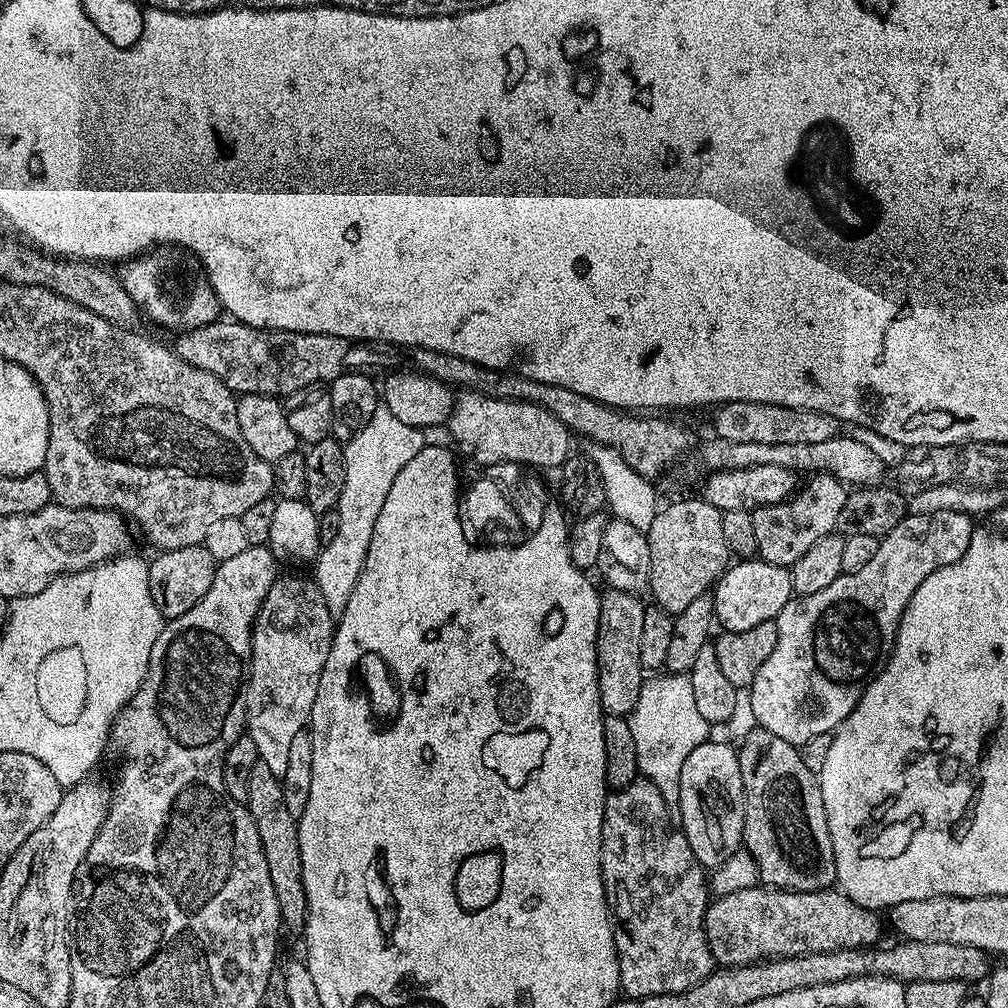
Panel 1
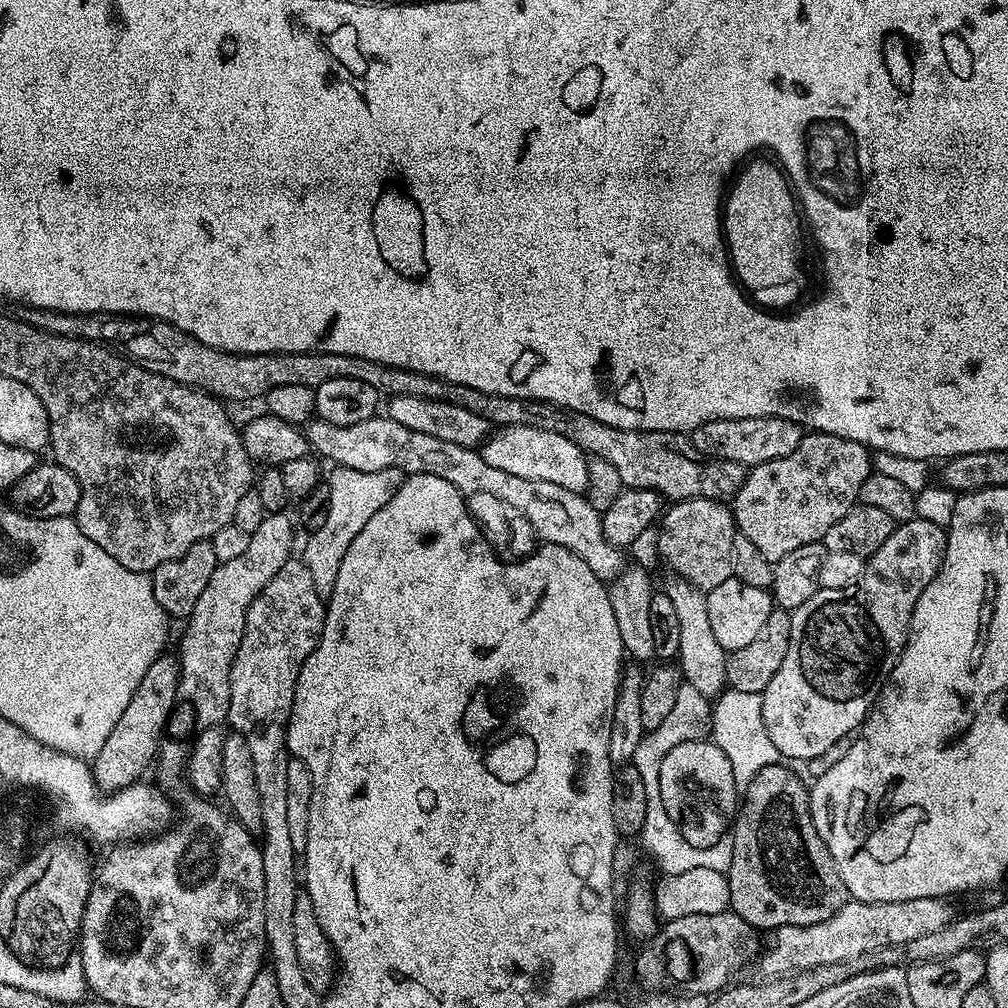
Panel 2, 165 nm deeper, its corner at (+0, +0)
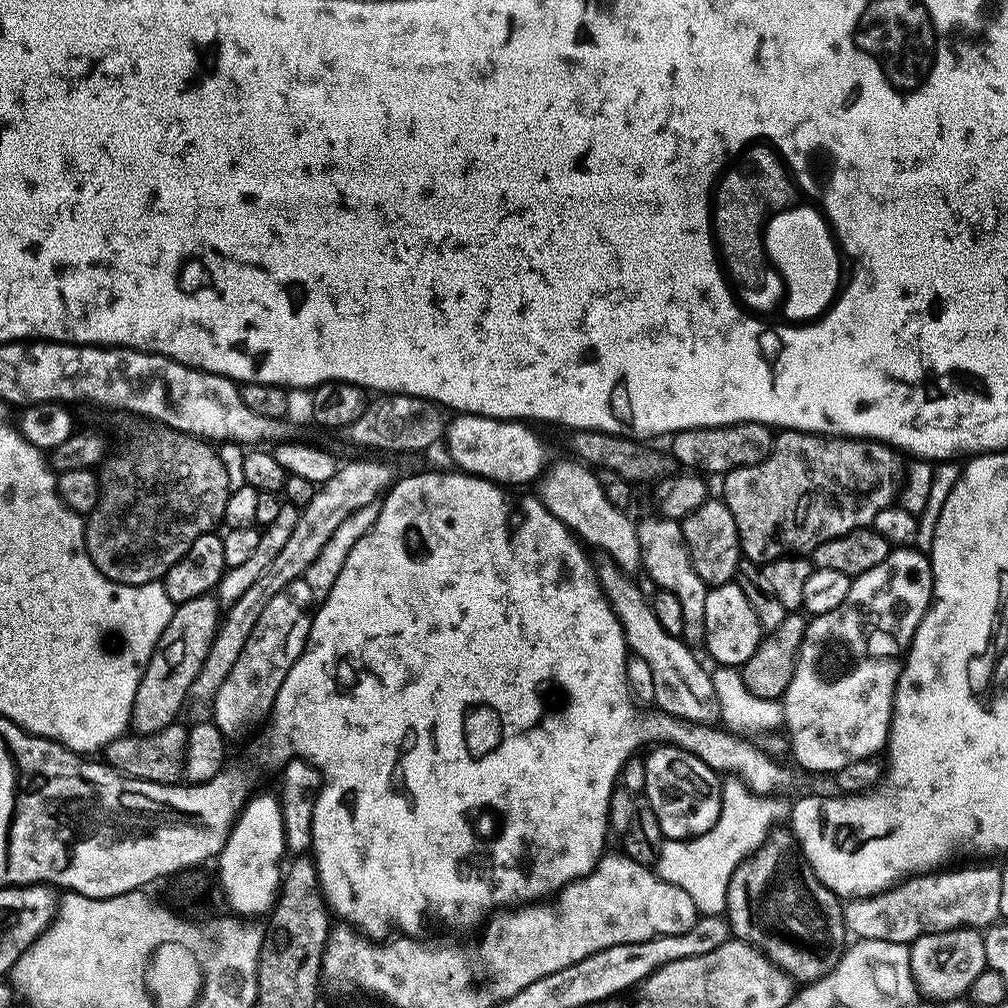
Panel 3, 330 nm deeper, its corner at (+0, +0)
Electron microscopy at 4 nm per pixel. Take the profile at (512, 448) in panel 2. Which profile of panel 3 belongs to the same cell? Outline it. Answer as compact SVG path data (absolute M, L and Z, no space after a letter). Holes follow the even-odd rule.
M575 459L560 460L549 467L539 477L540 492L538 499L545 504L559 520L567 526L581 541L602 548L611 559L615 560L625 572L636 574L641 571L640 547L636 537L636 524L628 517L627 511L610 506L596 472L589 465Z

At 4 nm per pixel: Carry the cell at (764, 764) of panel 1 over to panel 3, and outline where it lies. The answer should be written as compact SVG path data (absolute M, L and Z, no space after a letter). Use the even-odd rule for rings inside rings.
M773 827L767 839L758 850L747 856L734 870L728 887L728 907L726 919L731 935L760 949L772 959L782 971L796 982L811 982L822 978L836 963L846 947L844 927L844 904L841 897L832 891L814 874L814 870L804 859L796 837L787 827Z

